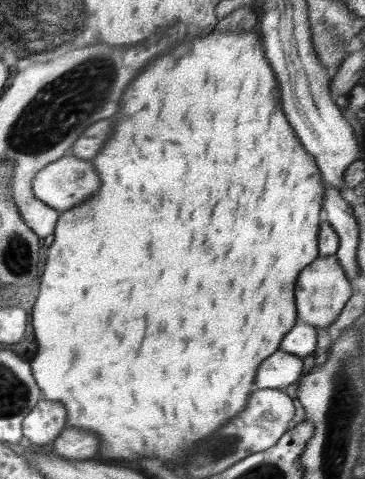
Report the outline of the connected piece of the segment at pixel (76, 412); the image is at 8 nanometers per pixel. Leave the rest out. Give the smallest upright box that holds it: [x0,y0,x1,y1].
[31,29,325,463]

